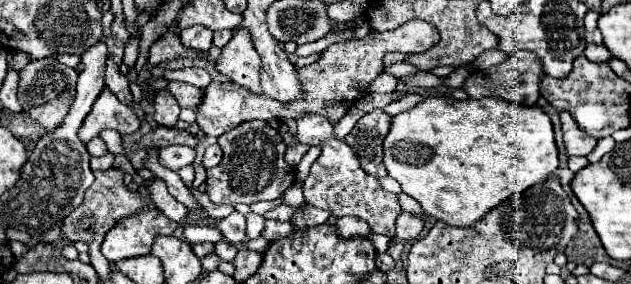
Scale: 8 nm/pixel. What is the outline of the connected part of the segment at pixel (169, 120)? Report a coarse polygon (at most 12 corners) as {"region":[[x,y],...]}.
{"region":[[169,91],[153,99],[159,125],[173,127],[179,119],[179,103]]}

